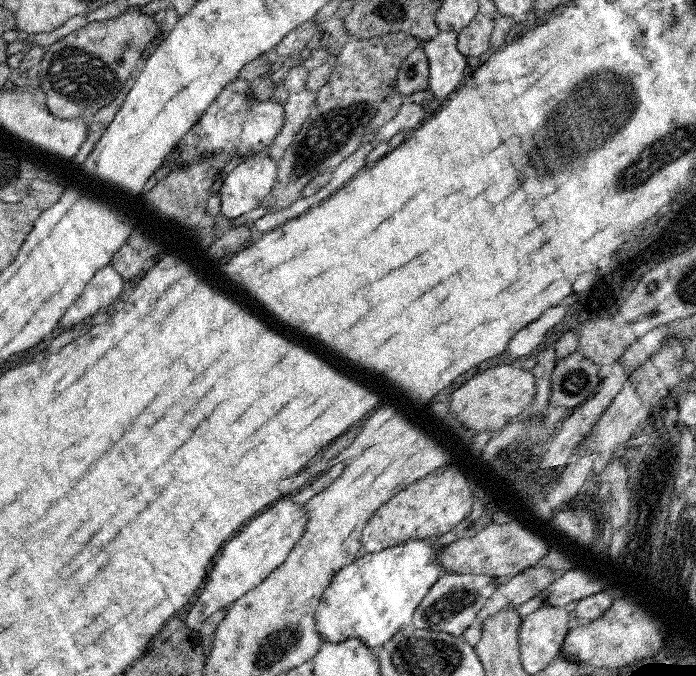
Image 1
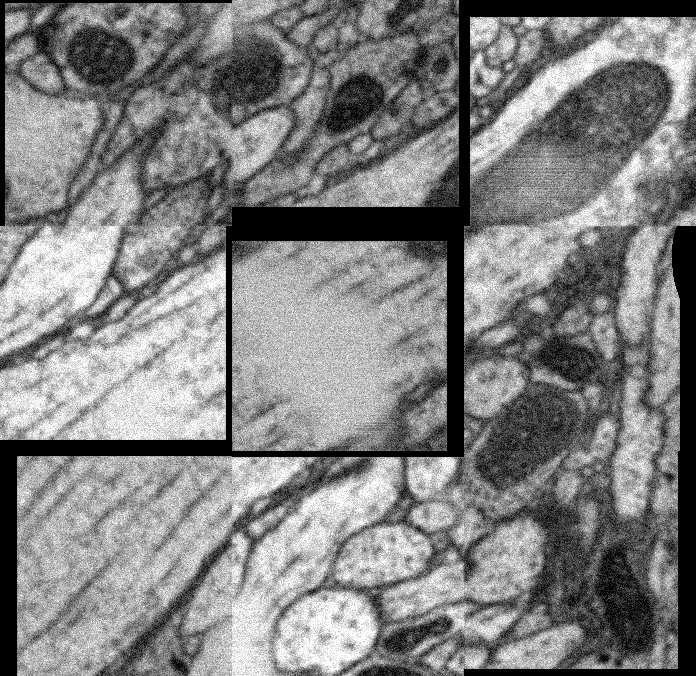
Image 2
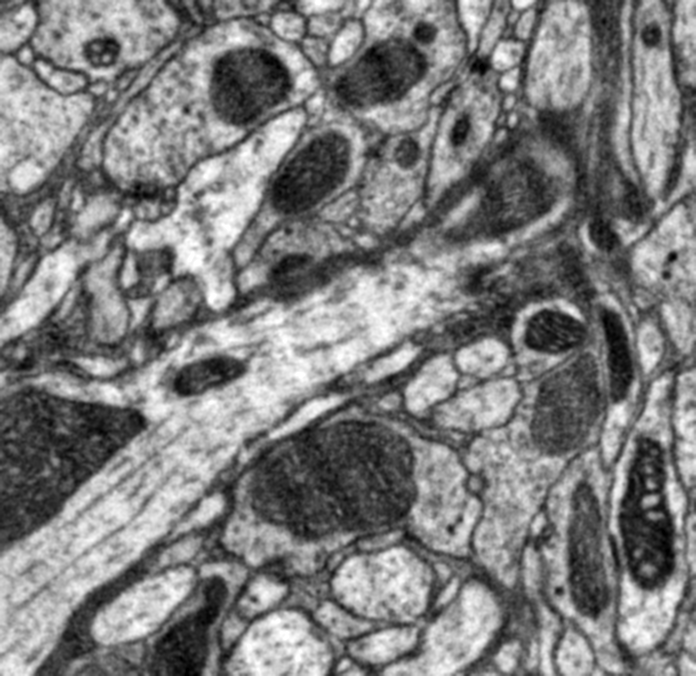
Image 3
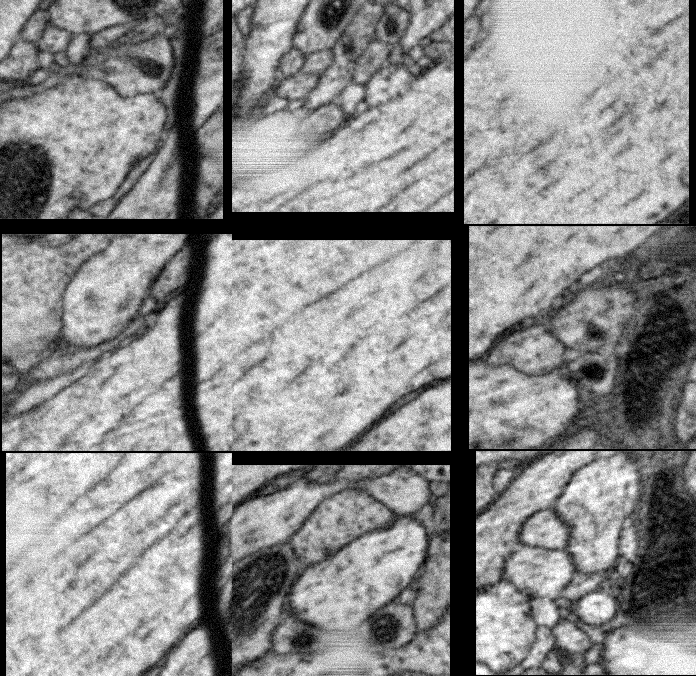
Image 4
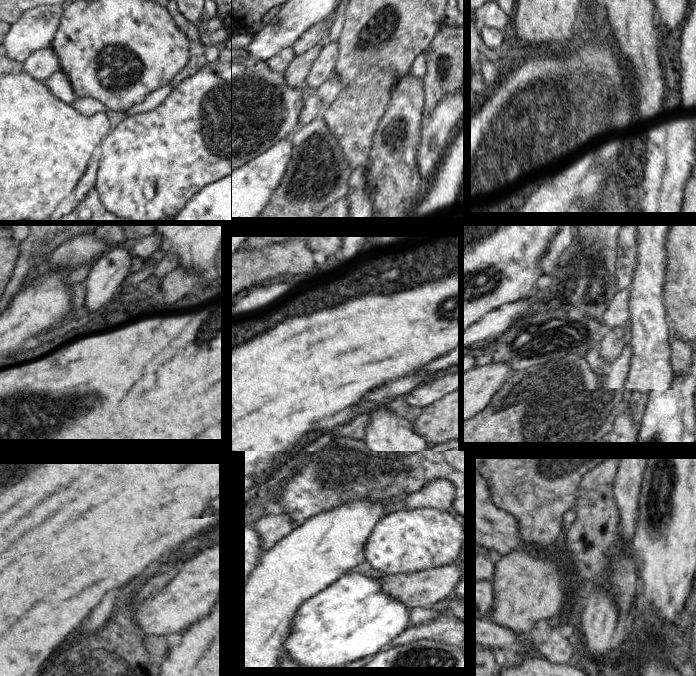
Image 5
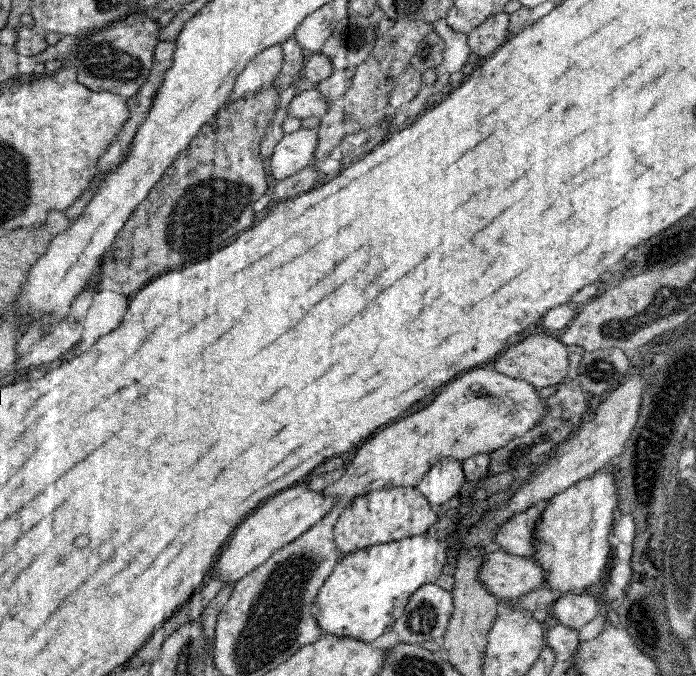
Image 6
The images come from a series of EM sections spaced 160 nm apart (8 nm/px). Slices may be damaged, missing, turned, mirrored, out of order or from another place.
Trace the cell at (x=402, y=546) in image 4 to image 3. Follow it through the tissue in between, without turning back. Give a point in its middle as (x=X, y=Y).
(x=286, y=650)

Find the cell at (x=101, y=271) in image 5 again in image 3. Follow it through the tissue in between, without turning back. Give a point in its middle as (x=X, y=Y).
(x=220, y=195)

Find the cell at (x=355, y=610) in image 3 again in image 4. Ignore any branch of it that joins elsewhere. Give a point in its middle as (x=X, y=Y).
(x=346, y=515)

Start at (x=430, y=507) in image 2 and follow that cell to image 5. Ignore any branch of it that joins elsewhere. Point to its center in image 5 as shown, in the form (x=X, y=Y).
(x=438, y=493)

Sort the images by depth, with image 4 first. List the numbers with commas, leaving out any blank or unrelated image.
4, 6, 1, 2, 5, 3

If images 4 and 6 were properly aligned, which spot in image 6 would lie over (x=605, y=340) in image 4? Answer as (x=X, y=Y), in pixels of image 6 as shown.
(x=611, y=342)

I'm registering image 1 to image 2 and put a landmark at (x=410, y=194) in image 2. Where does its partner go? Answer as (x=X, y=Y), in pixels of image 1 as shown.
(x=388, y=238)

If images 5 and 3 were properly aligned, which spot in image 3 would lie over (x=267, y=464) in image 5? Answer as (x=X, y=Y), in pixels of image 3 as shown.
(x=266, y=476)

